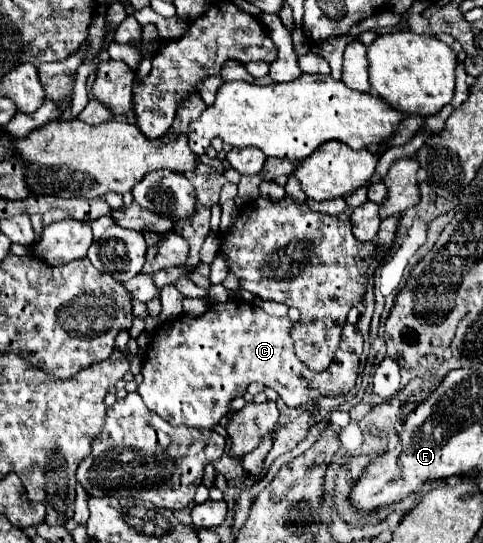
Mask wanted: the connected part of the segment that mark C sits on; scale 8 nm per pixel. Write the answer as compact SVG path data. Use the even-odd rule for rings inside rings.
M213 303L201 317L183 315L171 323L163 323L147 349L143 363L143 383L139 385L139 395L143 397L147 409L155 411L161 419L171 425L185 425L195 429L213 429L219 419L229 411L229 405L235 397L241 397L249 383L259 381L265 387L271 387L279 393L287 407L301 407L319 397L337 397L345 395L355 387L359 371L359 357L363 351L363 337L357 327L345 325L341 332L339 357L323 373L313 373L303 363L299 363L293 353L291 343L293 323L287 317L271 317L261 307L251 303Z

